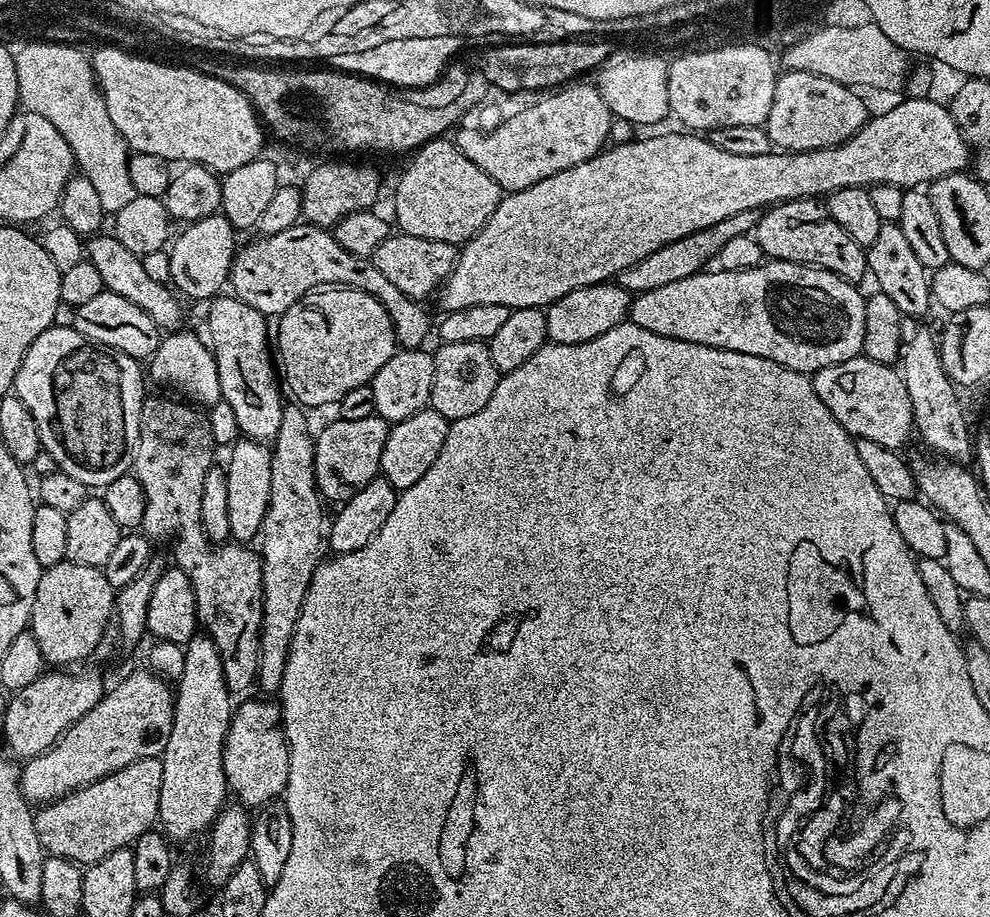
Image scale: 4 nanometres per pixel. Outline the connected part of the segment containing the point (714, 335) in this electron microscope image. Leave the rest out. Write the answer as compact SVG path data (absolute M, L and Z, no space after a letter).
M775 258L765 259L753 268L710 271L701 270L658 289L635 293L630 300L631 323L666 338L754 354L805 374L861 355L866 326L866 296L856 289L859 287L853 281L844 280L819 264Z

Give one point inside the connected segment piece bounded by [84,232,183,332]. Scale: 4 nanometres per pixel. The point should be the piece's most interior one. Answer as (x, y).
(122, 272)

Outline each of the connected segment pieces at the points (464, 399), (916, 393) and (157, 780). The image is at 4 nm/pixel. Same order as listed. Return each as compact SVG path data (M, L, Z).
M482 340L474 342L450 342L441 343L440 349L435 349L432 361L434 362L434 382L432 383L432 398L430 407L442 418L449 422L470 418L470 414L478 414L486 402L490 402L490 394L494 394L496 384L499 382L502 373L494 366L494 358L490 354L487 343Z
M916 332L912 337L907 337L906 343L903 345L900 359L898 361L898 371L900 376L904 379L904 385L906 386L906 394L910 394L910 402L912 403L912 419L914 421L915 429L918 431L918 436L920 432L920 436L925 440L926 443L929 444L930 447L933 448L936 452L941 452L941 457L947 458L952 462L964 462L967 461L967 456L971 457L974 452L974 444L970 439L970 434L968 438L968 432L970 432L970 426L962 420L962 410L960 409L961 397L959 395L956 396L956 391L958 391L957 385L953 383L950 379L947 370L944 368L944 363L942 362L942 358L940 357L940 345L938 343L937 337L935 335L931 336L928 332Z
M155 756L136 760L101 780L74 788L60 799L45 803L41 807L44 809L35 813L40 845L51 855L66 858L77 866L107 860L119 848L135 845L137 838L157 823L161 790L162 759Z

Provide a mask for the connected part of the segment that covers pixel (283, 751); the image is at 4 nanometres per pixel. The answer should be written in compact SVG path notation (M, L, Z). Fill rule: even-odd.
M248 700L241 708L239 705L233 711L228 736L224 739L224 777L234 796L236 792L235 799L249 809L260 808L268 803L271 805L277 798L283 797L284 788L288 785L288 745L281 742L278 708L273 704ZM278 742L280 745L276 748Z

